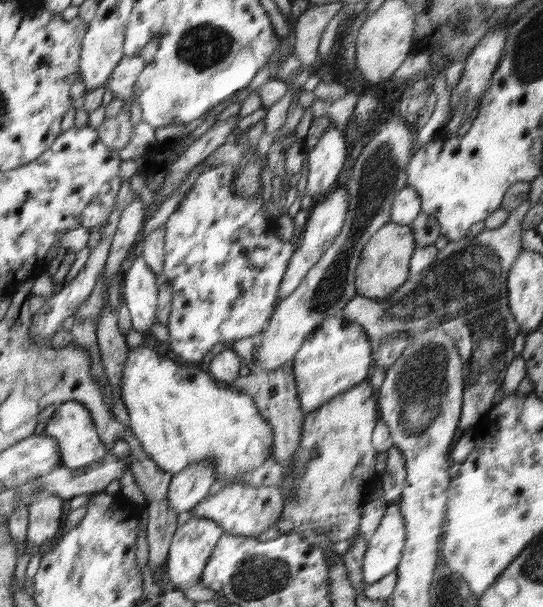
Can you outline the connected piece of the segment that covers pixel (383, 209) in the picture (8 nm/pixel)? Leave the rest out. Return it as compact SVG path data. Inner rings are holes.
M385 121L373 136L365 140L360 155L352 165L352 177L348 181L350 203L343 229L323 257L308 270L303 283L286 299L276 305L266 330L258 336L260 344L254 352L258 367L275 370L292 360L306 341L324 321L343 309L358 294L355 287L355 274L360 255L370 239L387 223L391 222L391 210L399 192L407 187L407 166L411 161L412 131L402 121Z

